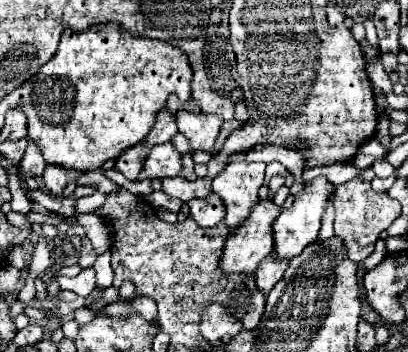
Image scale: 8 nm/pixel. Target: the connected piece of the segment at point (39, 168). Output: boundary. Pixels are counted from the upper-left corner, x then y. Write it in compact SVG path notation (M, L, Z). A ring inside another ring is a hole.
M30 143L28 149L26 149L26 153L24 153L24 157L22 157L22 161L20 161L20 173L22 173L22 177L24 179L38 177L38 175L42 175L44 167L46 167L46 161L44 161L40 149L34 143Z

